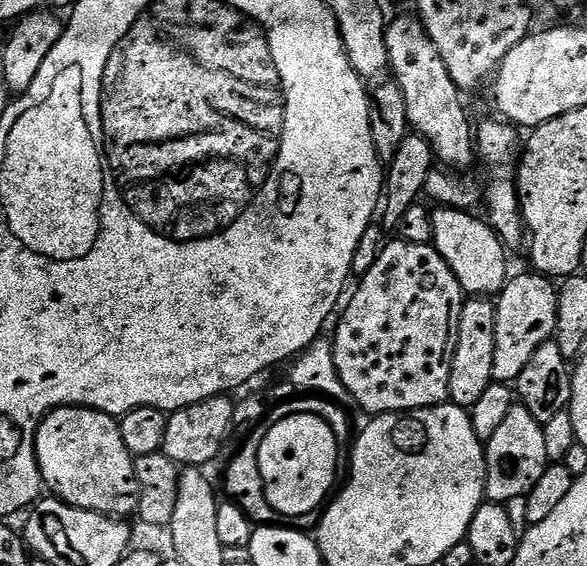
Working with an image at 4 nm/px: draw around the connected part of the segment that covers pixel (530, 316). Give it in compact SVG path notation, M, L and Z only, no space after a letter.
M540 274L529 276L514 275L496 297L495 314L495 370L493 378L496 383L512 385L523 373L523 366L531 362L531 354L543 346L543 342L554 339L557 330L557 288L550 277Z

